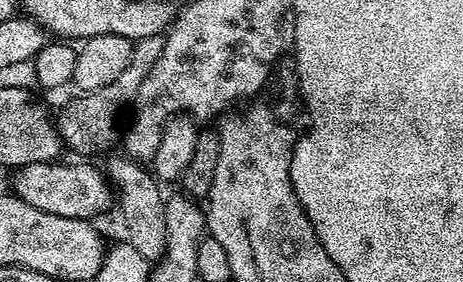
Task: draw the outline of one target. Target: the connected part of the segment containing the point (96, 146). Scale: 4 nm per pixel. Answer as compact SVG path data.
M155 34L149 38L139 39L132 47L132 59L126 64L125 70L117 78L106 84L106 88L98 88L91 92L81 93L80 98L68 102L60 110L60 115L55 115L54 121L57 130L60 131L60 140L65 147L77 150L77 155L92 156L99 150L104 150L116 138L116 121L120 113L127 111L136 100L138 88L142 88L142 80L150 72L150 68L158 62L158 56L162 56L164 38Z

